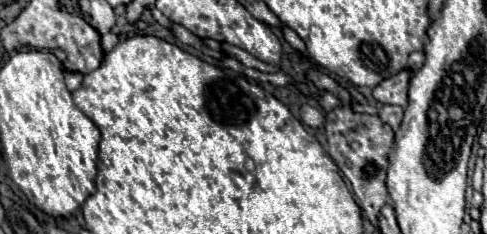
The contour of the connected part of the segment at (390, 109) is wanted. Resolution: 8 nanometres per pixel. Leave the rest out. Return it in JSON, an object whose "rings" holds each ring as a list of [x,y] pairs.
{"rings":[[[384,104],[384,106],[380,108],[380,120],[386,122],[386,124],[390,124],[392,130],[396,130],[396,128],[400,126],[400,122],[402,122],[402,114],[404,114],[404,110],[402,110],[400,106]]]}

